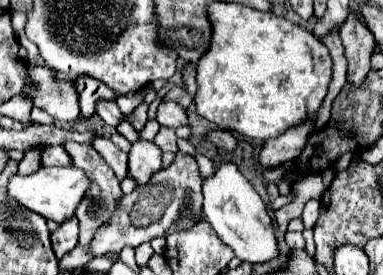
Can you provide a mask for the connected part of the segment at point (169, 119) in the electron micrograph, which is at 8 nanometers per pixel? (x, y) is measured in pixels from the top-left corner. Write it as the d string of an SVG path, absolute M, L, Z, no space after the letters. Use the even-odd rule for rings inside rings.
M162 102L158 106L158 116L156 120L162 124L162 126L168 126L168 128L178 128L178 126L186 126L188 124L188 114L186 110L176 104L176 102Z

